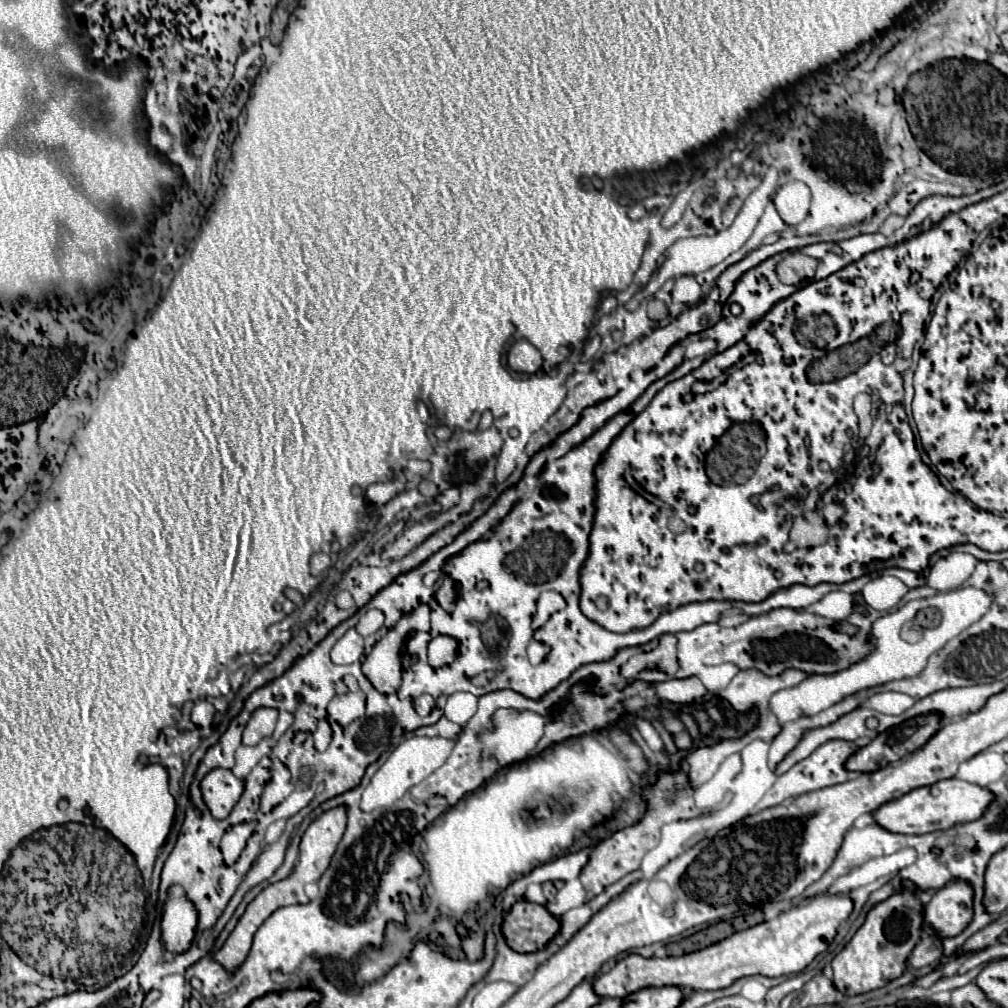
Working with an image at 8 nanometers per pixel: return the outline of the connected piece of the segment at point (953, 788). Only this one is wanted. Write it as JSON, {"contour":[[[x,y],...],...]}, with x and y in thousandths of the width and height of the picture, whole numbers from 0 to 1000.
{"contour":[[[943,771],[930,775],[926,779],[910,781],[888,795],[876,797],[872,803],[866,805],[866,814],[884,826],[916,828],[932,822],[941,822],[947,816],[967,814],[967,811],[973,811],[975,803],[979,803],[981,797],[983,797],[983,787],[979,787],[979,783]]]}

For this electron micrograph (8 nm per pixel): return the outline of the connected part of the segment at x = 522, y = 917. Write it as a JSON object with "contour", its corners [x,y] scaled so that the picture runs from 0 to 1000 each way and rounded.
{"contour":[[[515,892],[503,906],[497,924],[503,938],[513,945],[541,939],[555,924],[555,914],[539,898]]]}

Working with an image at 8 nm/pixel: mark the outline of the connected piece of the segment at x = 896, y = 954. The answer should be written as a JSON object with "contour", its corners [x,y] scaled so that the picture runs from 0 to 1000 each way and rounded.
{"contour":[[[896,872],[894,884],[882,892],[864,900],[858,916],[850,922],[844,934],[826,951],[826,973],[838,987],[852,987],[880,977],[882,973],[894,969],[900,959],[900,949],[914,932],[916,920],[916,896],[912,892],[914,882]]]}

